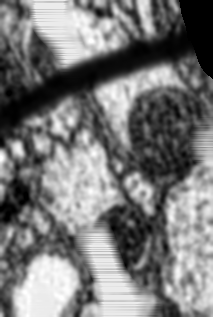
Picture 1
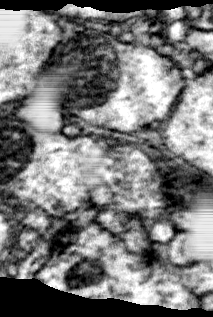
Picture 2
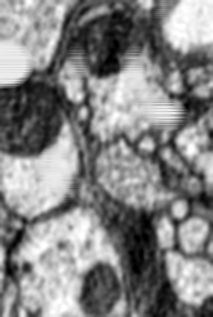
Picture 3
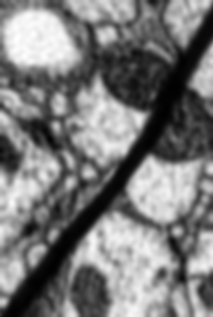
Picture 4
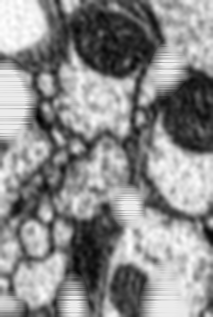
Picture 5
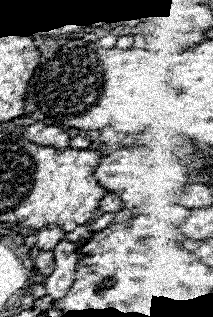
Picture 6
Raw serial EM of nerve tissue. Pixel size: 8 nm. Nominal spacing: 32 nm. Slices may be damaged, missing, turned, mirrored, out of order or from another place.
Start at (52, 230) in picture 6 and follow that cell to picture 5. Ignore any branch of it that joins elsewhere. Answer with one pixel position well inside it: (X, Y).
(48, 84)

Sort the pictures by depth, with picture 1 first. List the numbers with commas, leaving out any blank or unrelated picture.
1, 2, 3, 4, 5, 6

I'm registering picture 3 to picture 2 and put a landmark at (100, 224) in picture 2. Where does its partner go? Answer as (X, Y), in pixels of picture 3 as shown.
(175, 147)

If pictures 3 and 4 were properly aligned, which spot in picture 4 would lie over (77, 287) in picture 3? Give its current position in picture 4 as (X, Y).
(110, 290)

